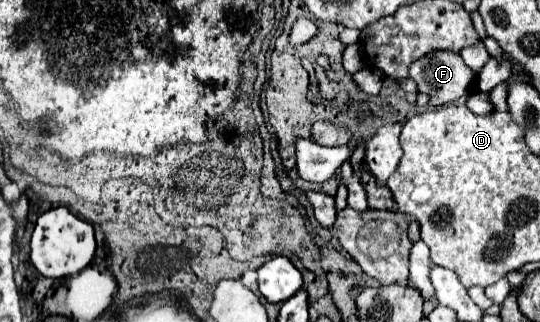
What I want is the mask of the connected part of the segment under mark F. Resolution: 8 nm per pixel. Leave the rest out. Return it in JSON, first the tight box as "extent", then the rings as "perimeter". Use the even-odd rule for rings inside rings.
{"extent":[410,50,474,106],"perimeter":[[[434,50],[410,64],[410,78],[416,82],[418,92],[430,94],[430,106],[438,106],[466,94],[474,72],[462,62],[460,54]]]}

